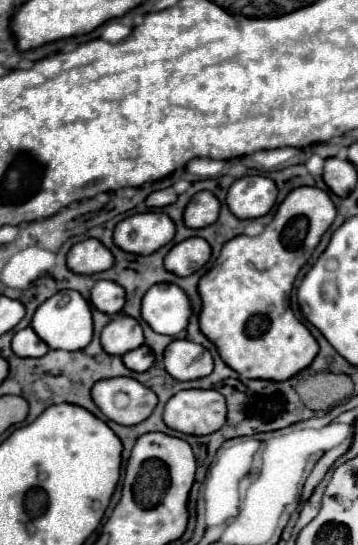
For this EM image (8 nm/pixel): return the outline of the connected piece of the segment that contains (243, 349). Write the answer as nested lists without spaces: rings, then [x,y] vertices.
[[[311,186],[295,188],[279,204],[275,220],[265,226],[263,234],[229,240],[217,258],[217,276],[199,282],[197,290],[203,302],[199,328],[217,346],[223,362],[239,376],[285,382],[305,370],[317,356],[317,340],[293,316],[289,294],[299,270],[333,220],[335,206],[327,192]]]

